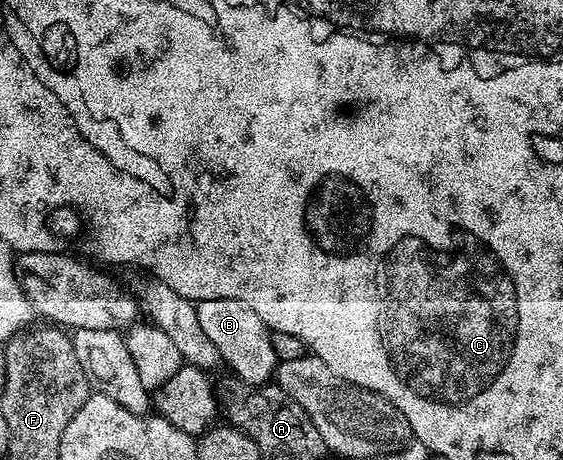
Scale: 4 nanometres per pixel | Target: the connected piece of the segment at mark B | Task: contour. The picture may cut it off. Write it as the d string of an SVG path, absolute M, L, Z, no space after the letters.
M219 298L196 303L196 311L206 336L214 343L214 348L218 348L221 361L232 368L239 381L247 386L263 386L273 381L278 365L276 346L272 343L274 334L254 308L242 304L242 300Z

